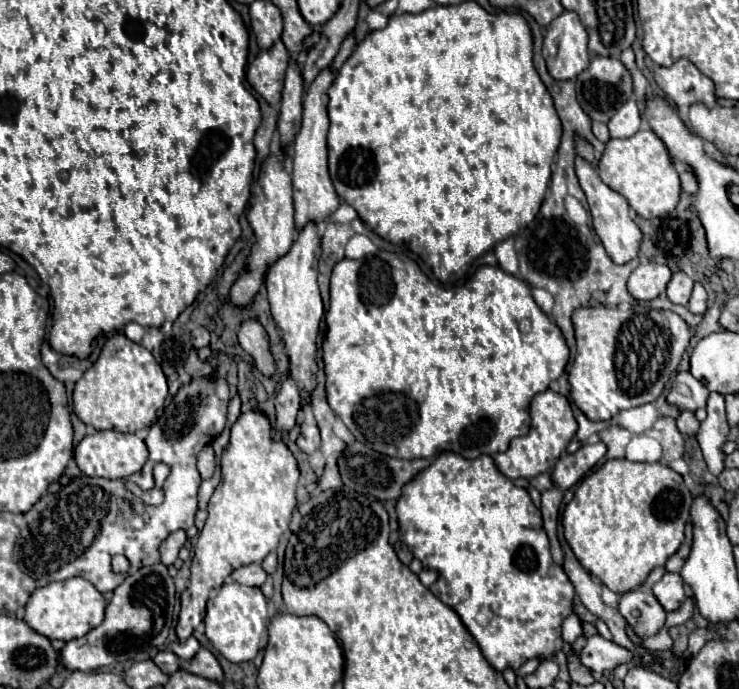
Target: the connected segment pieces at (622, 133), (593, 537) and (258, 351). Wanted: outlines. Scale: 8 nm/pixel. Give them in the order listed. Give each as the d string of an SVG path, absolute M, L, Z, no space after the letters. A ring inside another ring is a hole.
M628 100L610 120L608 120L608 130L612 138L630 138L632 134L638 132L640 128L640 108L634 100Z
M626 458L608 460L582 480L574 492L574 498L566 504L562 514L564 538L588 574L596 576L610 590L624 594L628 590L636 590L656 566L664 566L666 560L680 548L684 528L690 518L690 506L692 494L682 476L670 466L660 462L630 462Z
M254 318L242 320L240 330L238 330L238 342L244 352L252 354L252 358L254 358L256 366L262 370L262 374L270 376L274 372L274 360L268 350L268 334L258 320L254 320Z

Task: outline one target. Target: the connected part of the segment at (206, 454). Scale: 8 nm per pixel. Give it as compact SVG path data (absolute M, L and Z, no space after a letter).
M210 444L204 446L204 448L206 450L202 450L197 456L197 469L200 472L200 476L204 480L208 480L208 478L212 478L214 470L216 470L216 458L214 458L214 450L212 450Z

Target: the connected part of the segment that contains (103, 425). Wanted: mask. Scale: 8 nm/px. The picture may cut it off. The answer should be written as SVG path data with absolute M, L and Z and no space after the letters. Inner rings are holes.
M114 334L106 340L98 360L76 382L72 402L76 416L96 430L136 432L148 428L156 420L156 412L164 406L166 396L166 376L154 356L124 334Z

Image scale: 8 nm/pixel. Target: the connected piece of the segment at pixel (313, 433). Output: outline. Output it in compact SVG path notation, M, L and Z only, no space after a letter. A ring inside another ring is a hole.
M302 424L300 426L300 434L296 438L296 444L302 452L306 454L312 454L320 448L320 432L318 432L318 426L316 424Z

